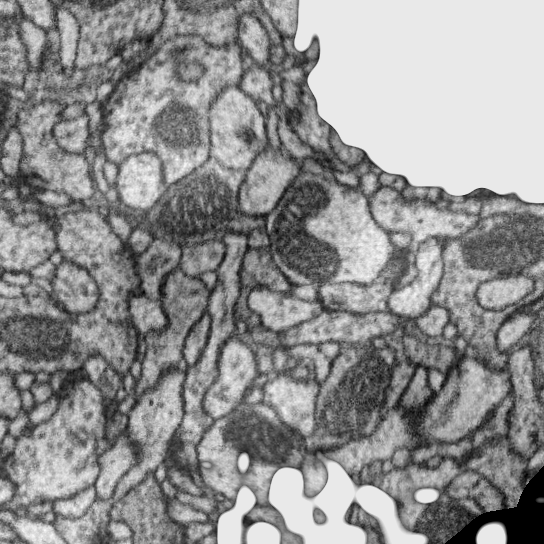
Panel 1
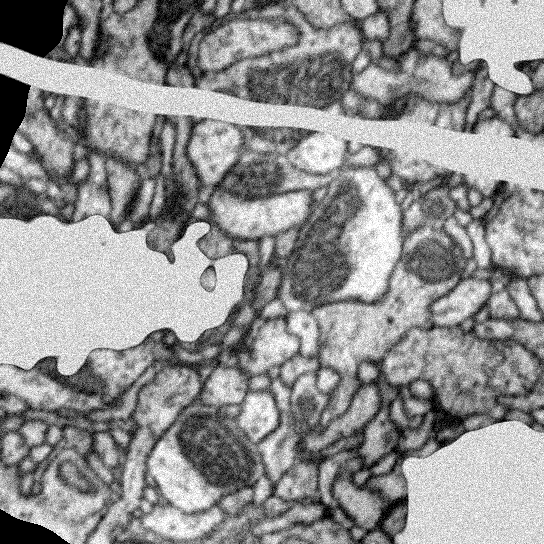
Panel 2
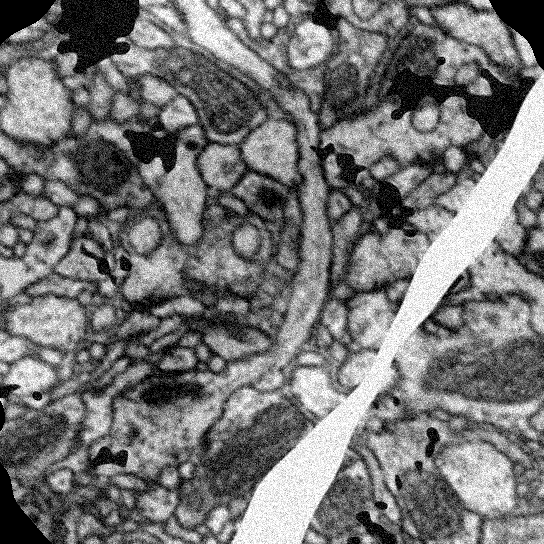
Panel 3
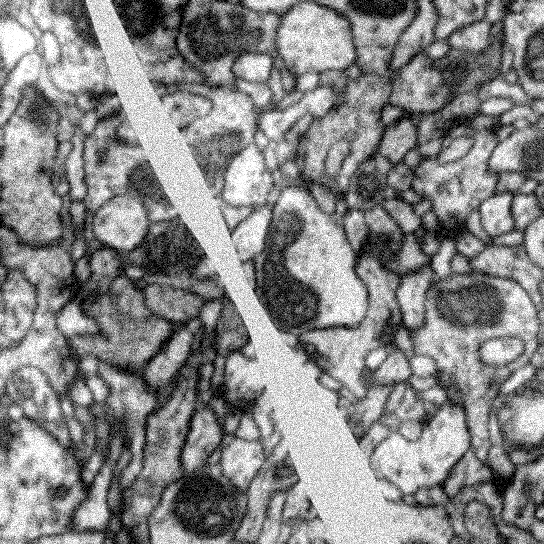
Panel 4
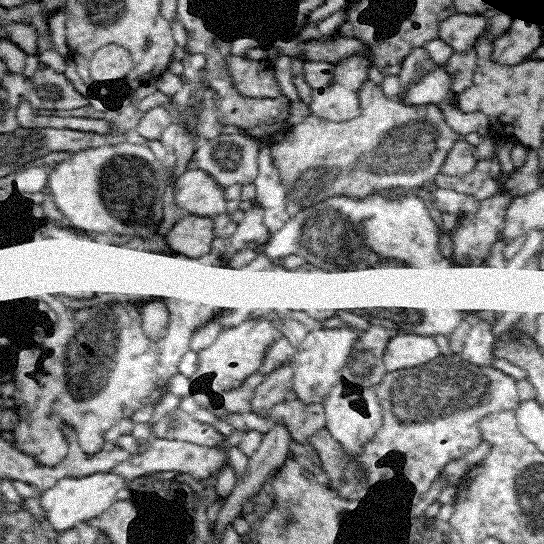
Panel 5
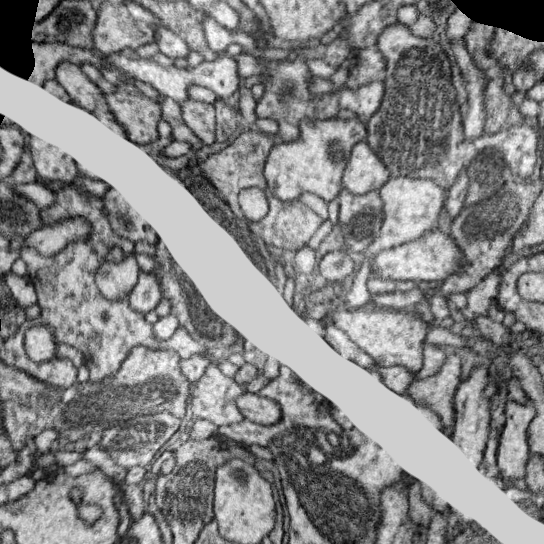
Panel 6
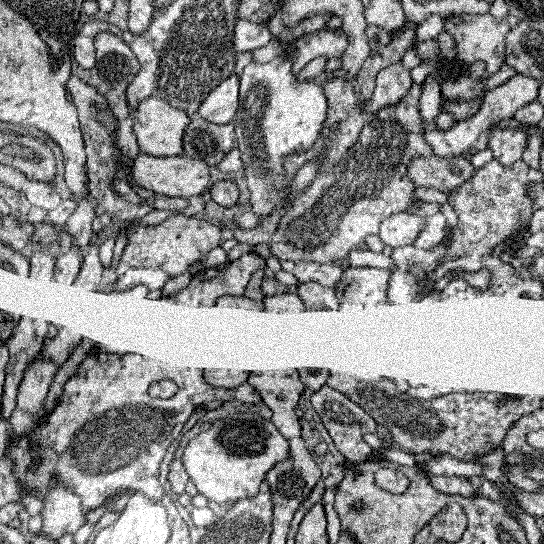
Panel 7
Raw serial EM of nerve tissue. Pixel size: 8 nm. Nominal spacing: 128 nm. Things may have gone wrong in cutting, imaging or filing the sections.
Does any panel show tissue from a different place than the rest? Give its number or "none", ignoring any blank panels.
none

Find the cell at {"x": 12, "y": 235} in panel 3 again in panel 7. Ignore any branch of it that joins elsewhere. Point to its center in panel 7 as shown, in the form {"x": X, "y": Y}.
{"x": 434, "y": 26}

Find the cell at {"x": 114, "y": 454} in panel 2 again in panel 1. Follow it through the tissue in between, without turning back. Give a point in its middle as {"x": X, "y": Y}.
{"x": 184, "y": 514}

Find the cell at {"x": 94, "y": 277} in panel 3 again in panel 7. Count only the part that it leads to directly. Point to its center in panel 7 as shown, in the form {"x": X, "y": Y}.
{"x": 393, "y": 83}

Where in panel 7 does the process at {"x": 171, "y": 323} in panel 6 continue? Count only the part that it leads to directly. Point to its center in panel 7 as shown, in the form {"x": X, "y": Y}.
{"x": 361, "y": 257}

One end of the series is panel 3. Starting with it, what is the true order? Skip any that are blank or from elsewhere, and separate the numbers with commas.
3, 6, 7, 5, 2, 4, 1

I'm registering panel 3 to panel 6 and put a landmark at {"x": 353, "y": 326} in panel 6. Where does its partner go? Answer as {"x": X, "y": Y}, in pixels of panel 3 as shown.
{"x": 362, "y": 273}

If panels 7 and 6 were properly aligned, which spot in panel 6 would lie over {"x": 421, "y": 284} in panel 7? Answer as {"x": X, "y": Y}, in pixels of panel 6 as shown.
{"x": 103, "y": 356}

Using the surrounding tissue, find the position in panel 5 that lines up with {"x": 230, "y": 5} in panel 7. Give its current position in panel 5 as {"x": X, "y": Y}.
{"x": 507, "y": 381}

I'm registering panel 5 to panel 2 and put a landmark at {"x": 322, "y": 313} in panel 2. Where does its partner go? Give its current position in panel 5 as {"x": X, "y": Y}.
{"x": 295, "y": 197}

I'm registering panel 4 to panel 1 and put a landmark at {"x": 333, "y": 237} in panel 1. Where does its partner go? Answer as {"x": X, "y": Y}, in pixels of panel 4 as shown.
{"x": 318, "y": 280}

